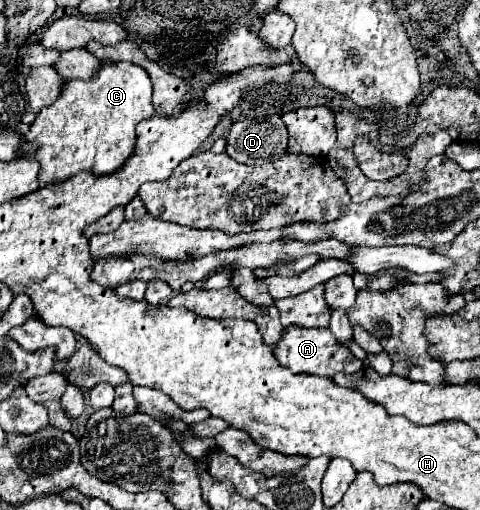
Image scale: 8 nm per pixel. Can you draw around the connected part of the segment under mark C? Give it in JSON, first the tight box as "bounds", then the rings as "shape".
{"bounds":[21,63,155,185],"shape":[[[101,63],[101,69],[95,73],[95,77],[91,77],[89,81],[67,81],[63,95],[51,107],[45,107],[37,113],[29,133],[23,135],[21,139],[21,145],[35,143],[37,151],[35,153],[23,151],[23,157],[33,157],[35,161],[39,161],[41,185],[67,181],[79,171],[91,171],[97,177],[113,175],[125,167],[125,163],[135,151],[135,145],[137,145],[135,127],[143,119],[149,119],[155,115],[151,95],[153,95],[153,87],[151,87],[149,75],[141,67],[133,63],[115,63],[115,65]]]}

